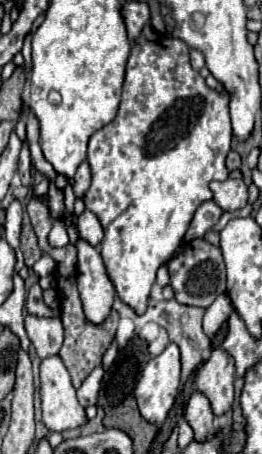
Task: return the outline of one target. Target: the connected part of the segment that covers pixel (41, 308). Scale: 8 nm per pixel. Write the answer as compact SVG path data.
M34 283L28 291L28 297L26 297L26 309L30 315L38 315L38 317L54 317L58 315L58 311L52 311L50 307L44 305L42 301L42 289L38 283Z

